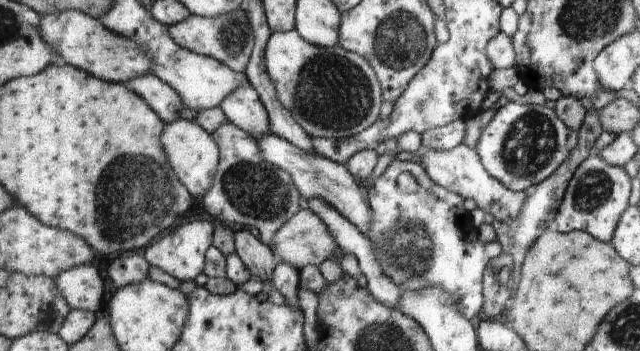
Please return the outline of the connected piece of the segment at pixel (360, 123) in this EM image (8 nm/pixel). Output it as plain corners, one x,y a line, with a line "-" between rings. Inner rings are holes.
296,29
288,32
276,31
270,35
264,49
264,62
266,72
274,82
279,101
310,137
336,140
348,138
366,131
380,118
382,85
375,69
366,58
343,49
339,44
334,47
321,47
305,41

